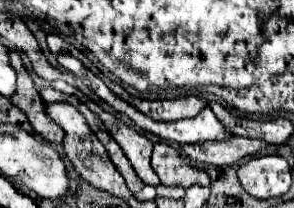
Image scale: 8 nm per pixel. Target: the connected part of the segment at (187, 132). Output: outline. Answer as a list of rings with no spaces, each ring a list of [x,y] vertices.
[[[103,92],[101,94],[101,100],[107,102],[113,110],[117,110],[117,112],[125,114],[127,118],[131,118],[141,130],[151,132],[151,134],[159,136],[161,140],[177,142],[181,146],[183,144],[193,144],[193,142],[205,142],[205,140],[225,140],[225,138],[231,138],[233,136],[229,130],[223,128],[223,124],[215,118],[215,114],[211,112],[209,106],[205,110],[201,110],[191,120],[181,120],[181,122],[155,122],[153,118],[141,114],[135,106],[127,104],[119,96],[115,96],[113,92]]]

